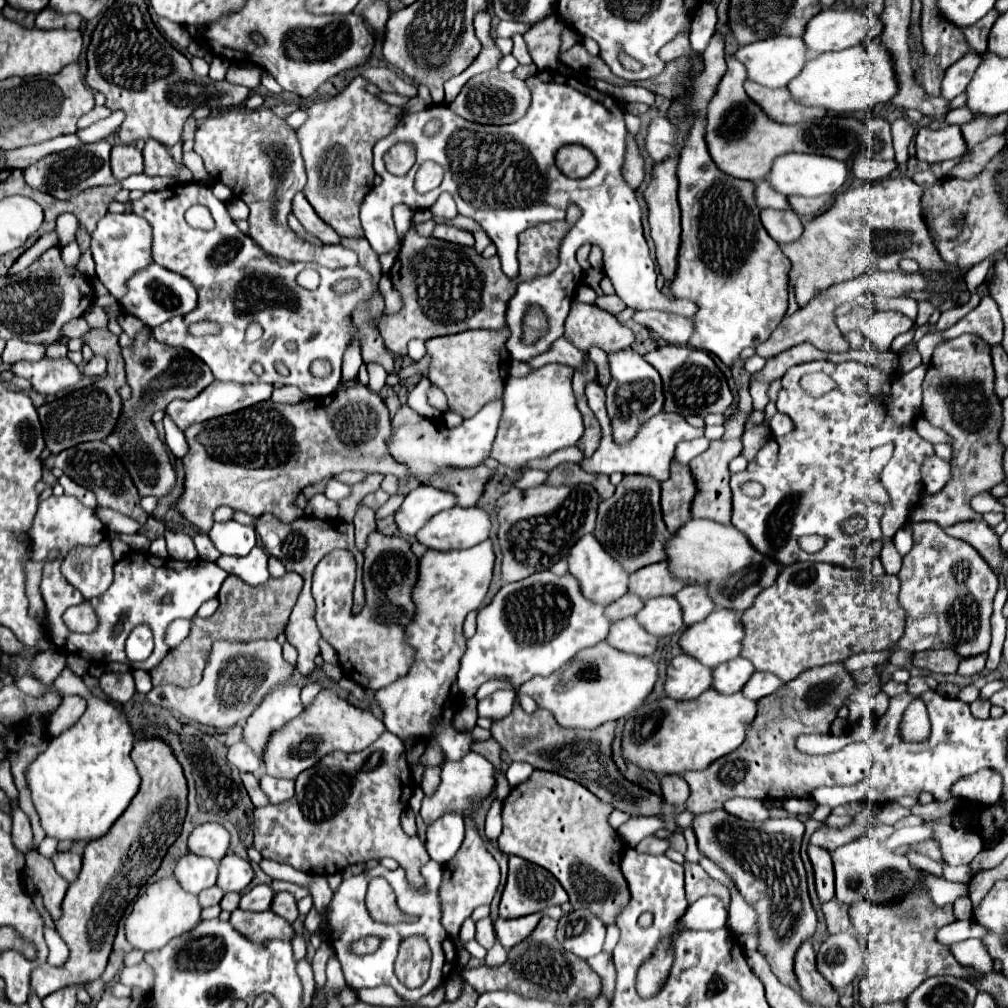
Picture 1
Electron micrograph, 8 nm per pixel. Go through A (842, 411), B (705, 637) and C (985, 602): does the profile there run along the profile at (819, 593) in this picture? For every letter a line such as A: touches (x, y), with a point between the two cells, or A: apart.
A: touches (816, 562)
B: touches (743, 634)
C: touches (904, 609)

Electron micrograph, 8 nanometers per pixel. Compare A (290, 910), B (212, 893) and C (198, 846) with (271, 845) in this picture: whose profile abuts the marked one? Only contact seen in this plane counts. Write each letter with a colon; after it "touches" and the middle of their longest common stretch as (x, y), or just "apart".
A: apart
B: apart
C: apart

